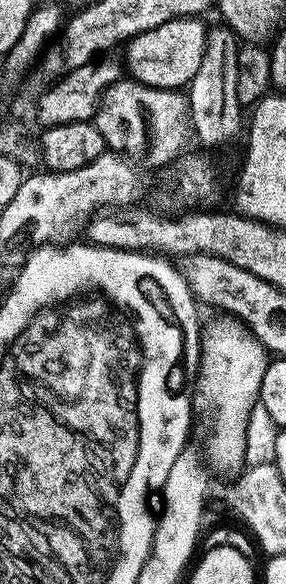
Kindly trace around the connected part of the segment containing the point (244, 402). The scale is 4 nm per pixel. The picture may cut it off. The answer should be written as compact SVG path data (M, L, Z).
M220 317L204 326L200 334L196 379L198 414L202 417L202 442L206 445L204 458L209 469L237 476L247 465L248 416L252 408L259 405L260 380L264 380L268 351L252 330L237 317Z

